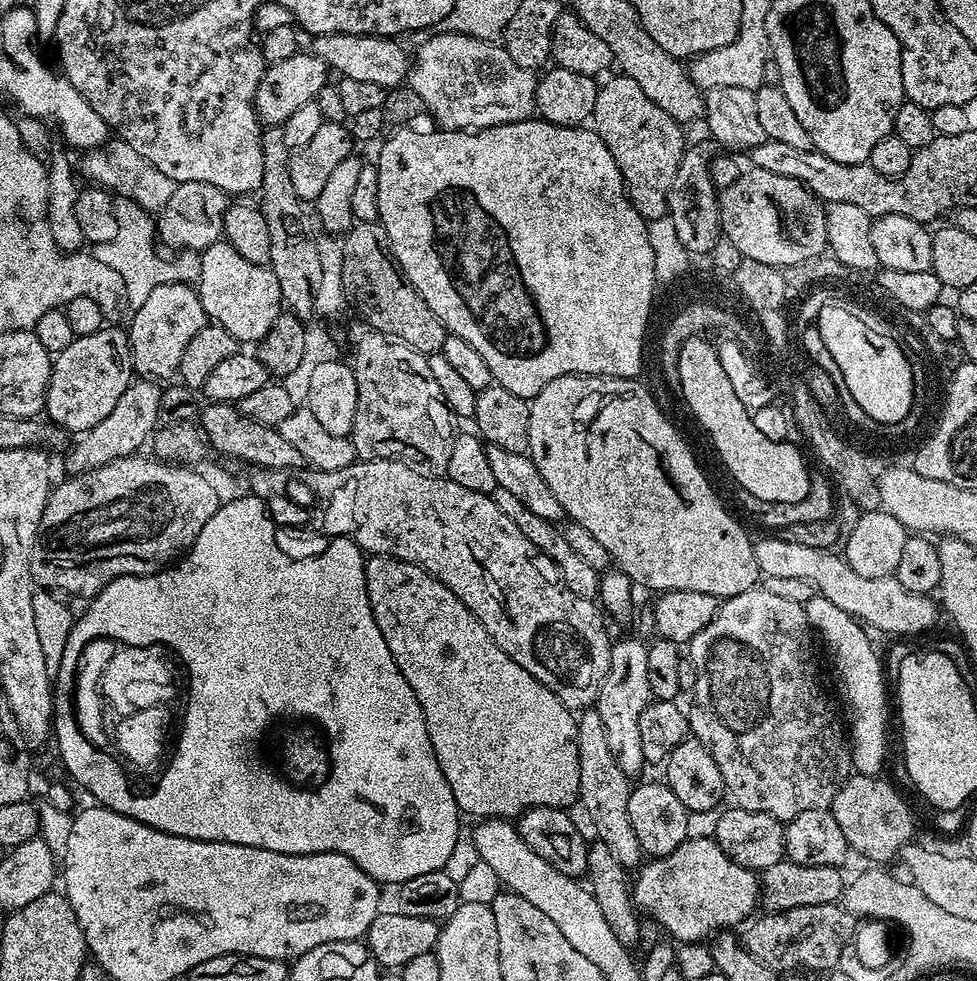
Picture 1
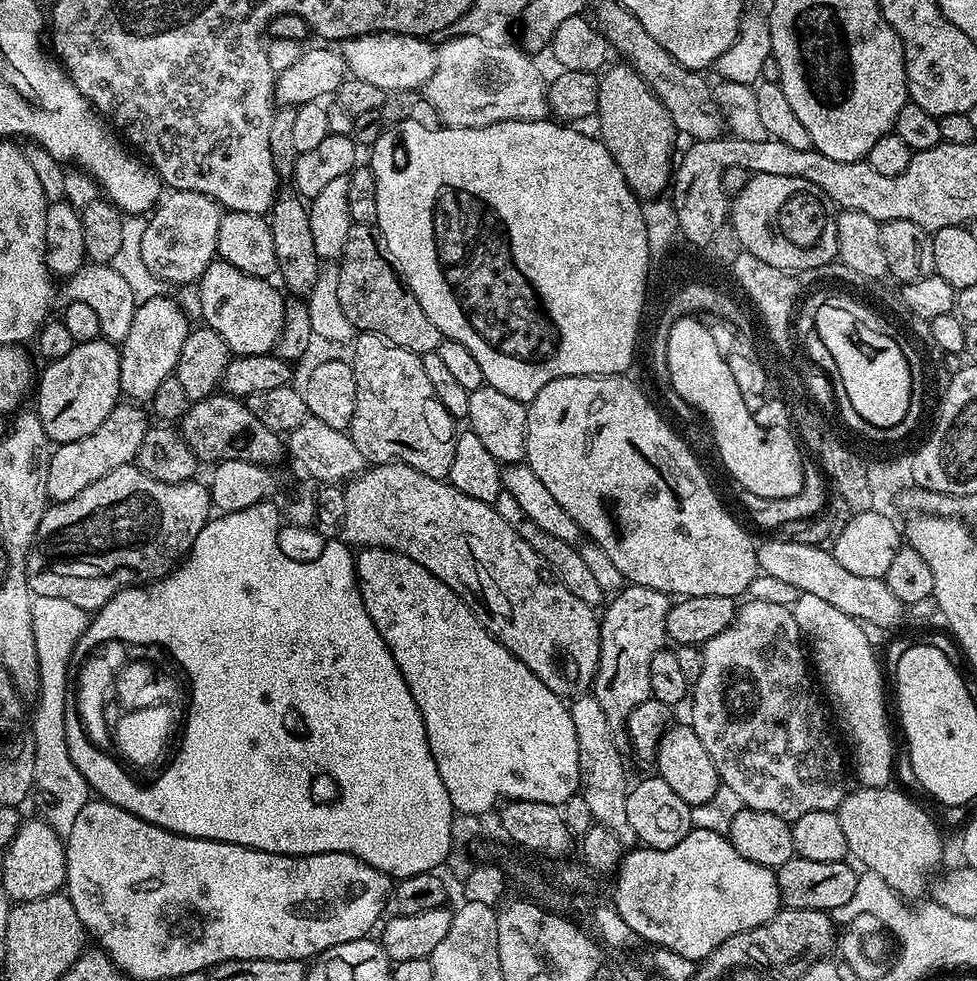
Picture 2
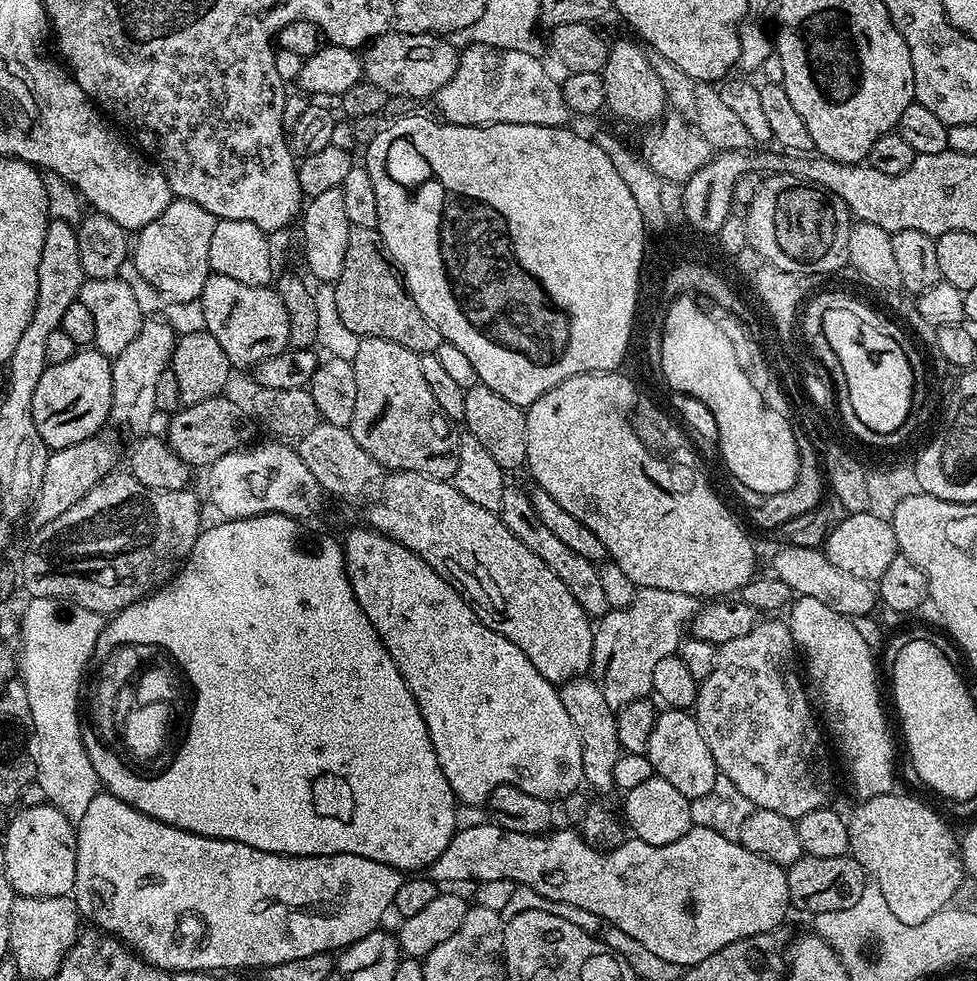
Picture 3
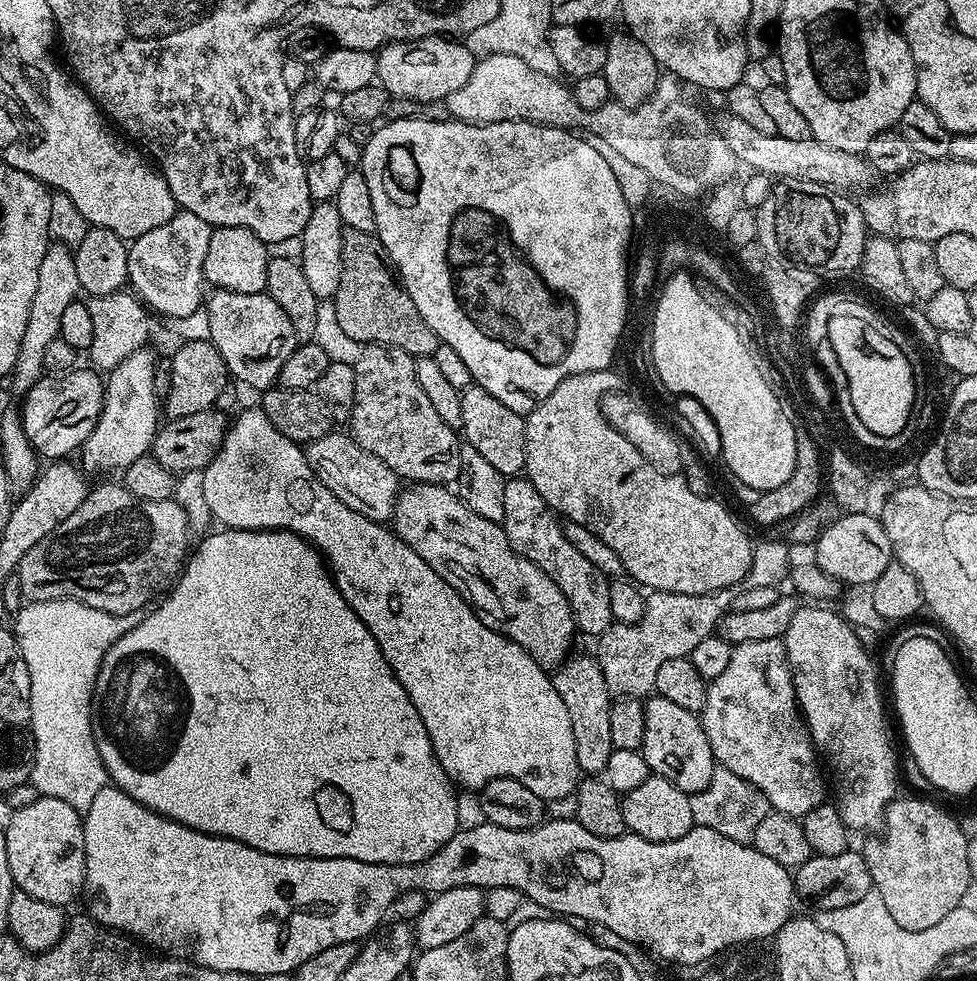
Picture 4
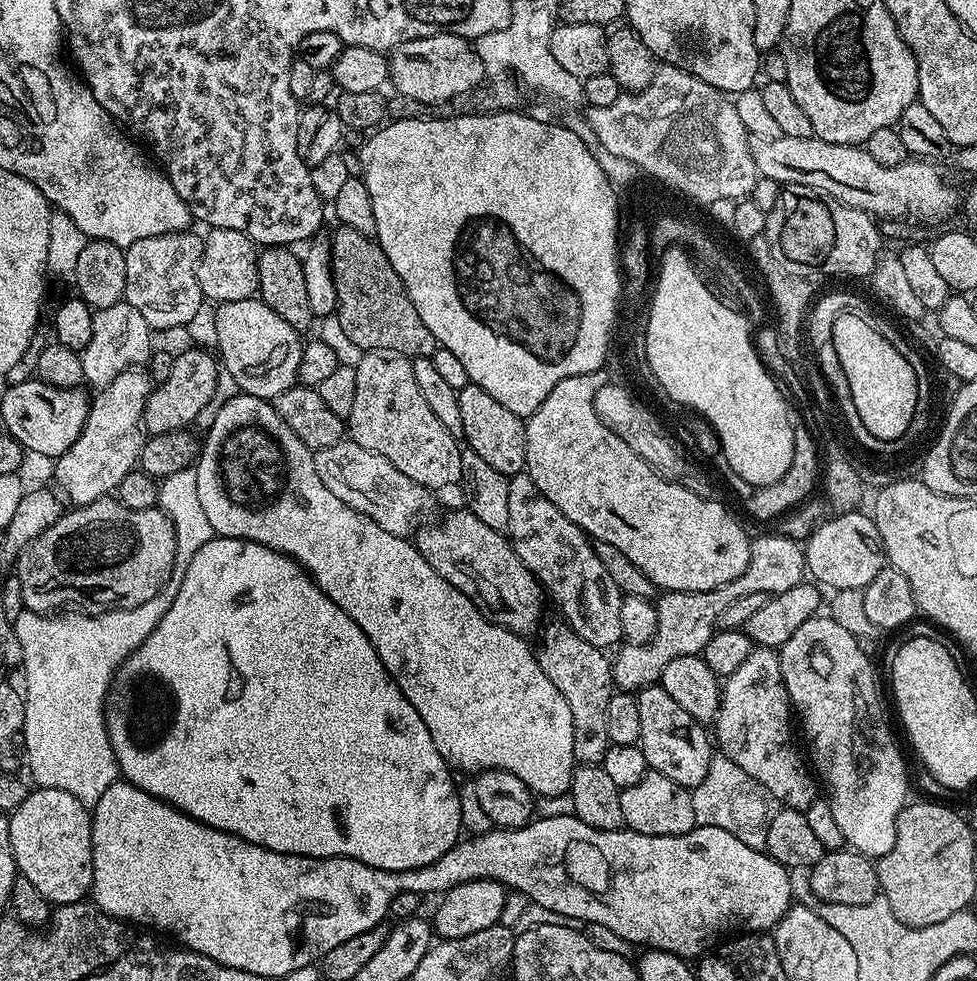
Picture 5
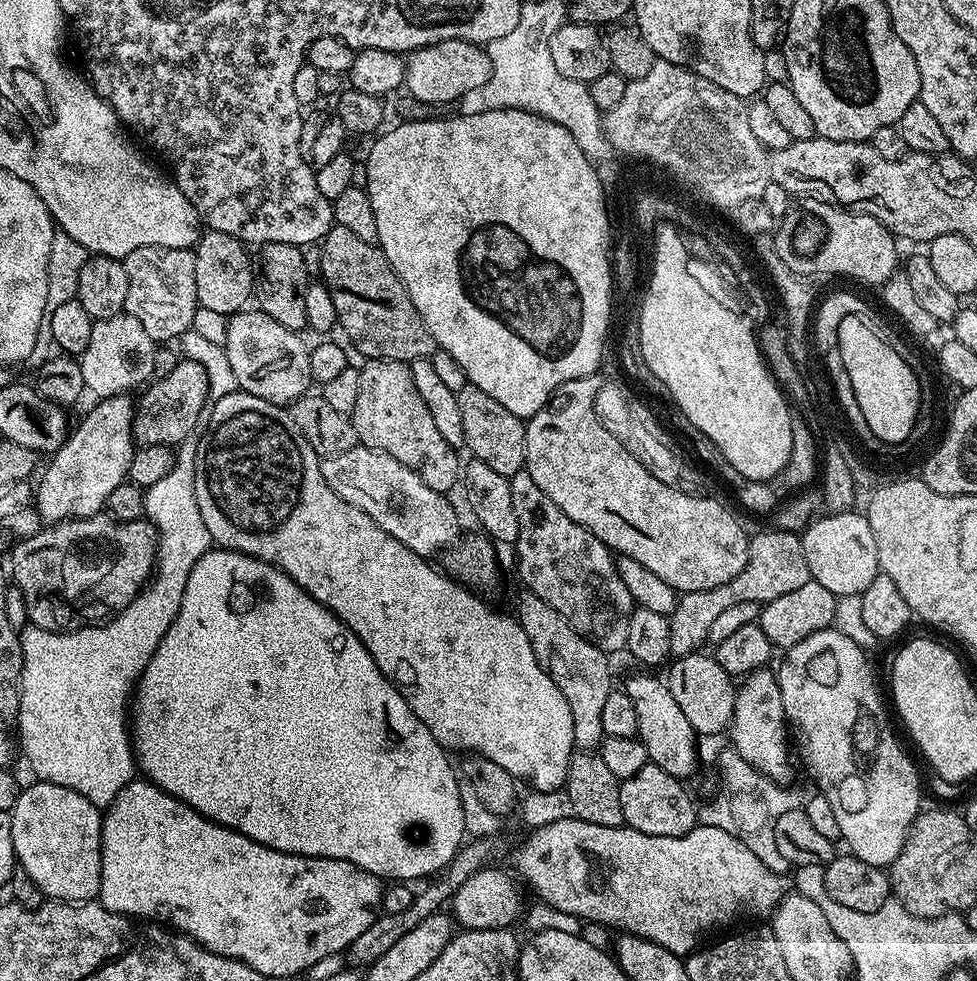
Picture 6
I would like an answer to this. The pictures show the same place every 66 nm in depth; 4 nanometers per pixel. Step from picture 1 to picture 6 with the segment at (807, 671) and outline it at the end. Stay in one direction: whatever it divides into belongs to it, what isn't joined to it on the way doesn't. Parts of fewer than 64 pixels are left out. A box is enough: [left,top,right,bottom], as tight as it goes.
[730,670,790,781]

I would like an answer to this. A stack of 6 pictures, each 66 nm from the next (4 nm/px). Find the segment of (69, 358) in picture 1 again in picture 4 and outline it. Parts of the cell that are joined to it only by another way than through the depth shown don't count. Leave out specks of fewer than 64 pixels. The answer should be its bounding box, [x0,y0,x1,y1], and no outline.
[18,366,106,462]

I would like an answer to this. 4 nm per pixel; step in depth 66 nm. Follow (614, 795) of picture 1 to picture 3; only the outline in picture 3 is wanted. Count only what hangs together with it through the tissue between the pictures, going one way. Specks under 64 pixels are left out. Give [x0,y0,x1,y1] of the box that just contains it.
[558,675,622,792]

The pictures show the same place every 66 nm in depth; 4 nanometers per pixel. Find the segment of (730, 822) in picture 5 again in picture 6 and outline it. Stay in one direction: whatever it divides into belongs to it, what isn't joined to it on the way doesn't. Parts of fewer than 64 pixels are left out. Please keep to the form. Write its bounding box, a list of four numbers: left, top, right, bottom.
[699,751,798,869]

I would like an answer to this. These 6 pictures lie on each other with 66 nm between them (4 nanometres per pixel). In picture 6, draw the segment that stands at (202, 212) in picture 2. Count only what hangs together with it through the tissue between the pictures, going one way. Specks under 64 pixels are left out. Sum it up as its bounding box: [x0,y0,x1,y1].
[123,248,198,341]

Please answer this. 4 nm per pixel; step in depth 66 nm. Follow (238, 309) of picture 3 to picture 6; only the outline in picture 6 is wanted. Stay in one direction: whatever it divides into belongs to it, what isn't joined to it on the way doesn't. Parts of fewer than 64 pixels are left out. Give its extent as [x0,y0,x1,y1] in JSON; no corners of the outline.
[222,310,313,406]

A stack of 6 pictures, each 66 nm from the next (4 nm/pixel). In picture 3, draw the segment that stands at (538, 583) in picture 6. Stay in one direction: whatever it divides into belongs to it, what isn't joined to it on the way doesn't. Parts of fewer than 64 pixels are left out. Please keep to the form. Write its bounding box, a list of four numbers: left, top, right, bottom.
[498,486,609,618]

